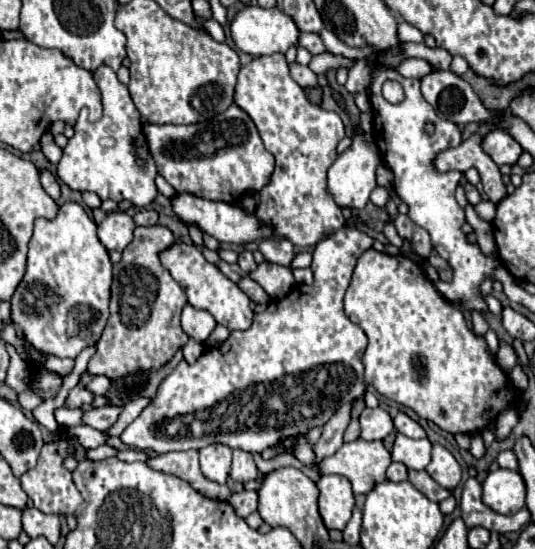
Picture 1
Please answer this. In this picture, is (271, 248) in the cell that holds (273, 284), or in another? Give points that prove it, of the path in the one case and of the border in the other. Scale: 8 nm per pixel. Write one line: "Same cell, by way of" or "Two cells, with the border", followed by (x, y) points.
Two cells, with the border (266, 260), (270, 261), (270, 263), (279, 263), (280, 265), (285, 265), (286, 267), (291, 268)

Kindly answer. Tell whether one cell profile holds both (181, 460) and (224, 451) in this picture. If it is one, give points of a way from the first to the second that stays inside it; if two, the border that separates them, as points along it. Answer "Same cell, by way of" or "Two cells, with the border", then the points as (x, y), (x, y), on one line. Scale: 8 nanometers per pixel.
Two cells, with the border (199, 450), (199, 466), (201, 472), (206, 477), (208, 477), (208, 479), (212, 479), (212, 481), (217, 481), (221, 484), (226, 484)

